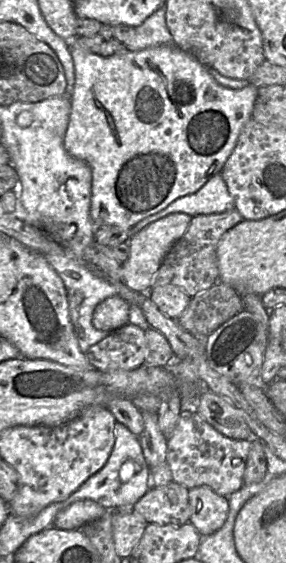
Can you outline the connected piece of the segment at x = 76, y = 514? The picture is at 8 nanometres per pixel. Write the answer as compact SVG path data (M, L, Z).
M78 500L59 511L52 525L61 530L80 529L84 524L102 517L106 511L93 500Z

